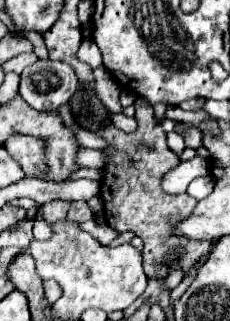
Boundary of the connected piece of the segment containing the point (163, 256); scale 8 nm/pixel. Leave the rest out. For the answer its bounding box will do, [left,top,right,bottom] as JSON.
[98,98,210,276]

